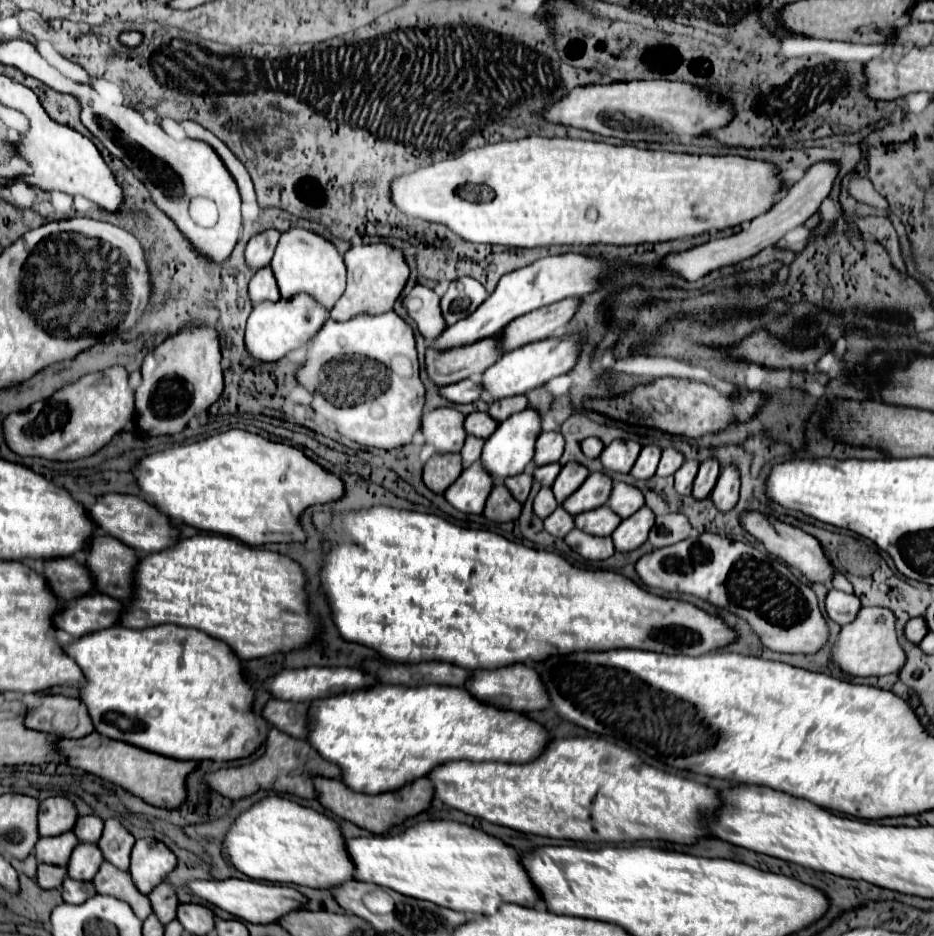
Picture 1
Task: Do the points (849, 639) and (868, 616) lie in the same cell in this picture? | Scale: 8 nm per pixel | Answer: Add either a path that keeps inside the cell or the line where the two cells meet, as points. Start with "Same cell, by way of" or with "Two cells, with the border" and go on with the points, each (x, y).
Same cell, by way of (861, 628)

